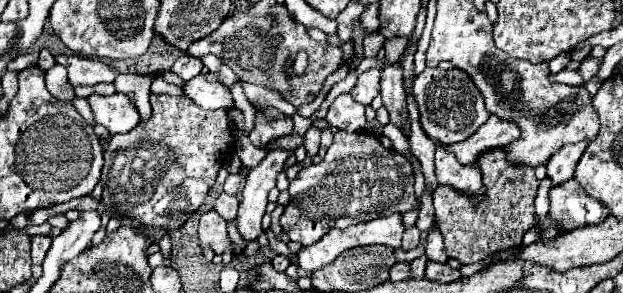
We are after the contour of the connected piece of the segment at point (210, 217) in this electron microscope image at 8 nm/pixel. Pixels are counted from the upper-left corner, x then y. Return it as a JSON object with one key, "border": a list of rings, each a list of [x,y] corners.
{"border":[[[208,210],[206,214],[202,214],[200,226],[198,226],[200,246],[212,248],[216,254],[224,254],[226,248],[234,248],[234,244],[228,238],[226,224],[228,222],[222,216],[218,216],[216,210]]]}

